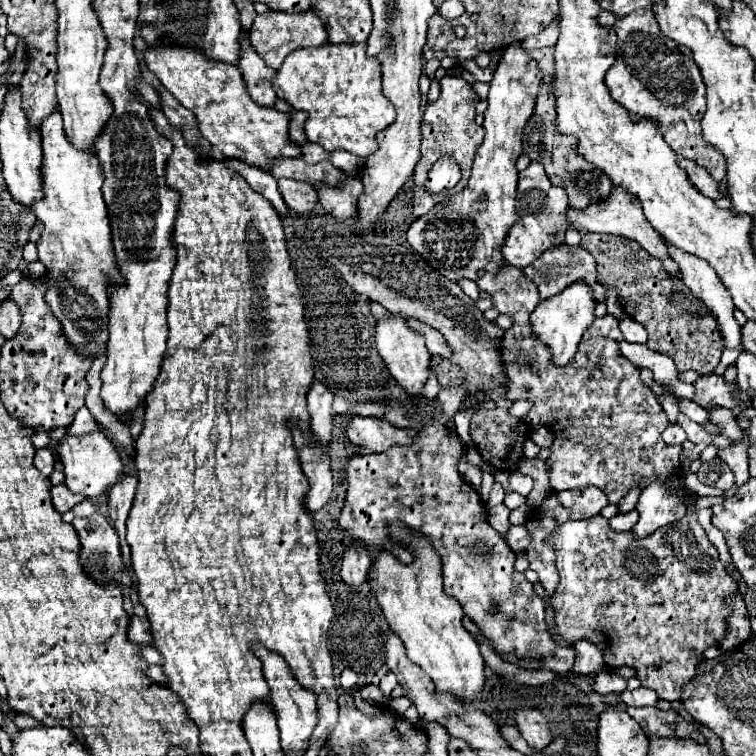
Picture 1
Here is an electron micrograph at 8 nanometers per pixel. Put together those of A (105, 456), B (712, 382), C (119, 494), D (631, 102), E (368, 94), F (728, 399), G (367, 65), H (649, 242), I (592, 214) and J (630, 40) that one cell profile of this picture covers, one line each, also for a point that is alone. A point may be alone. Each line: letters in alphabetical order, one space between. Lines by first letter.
A
B F
C
D J
E G
H I

